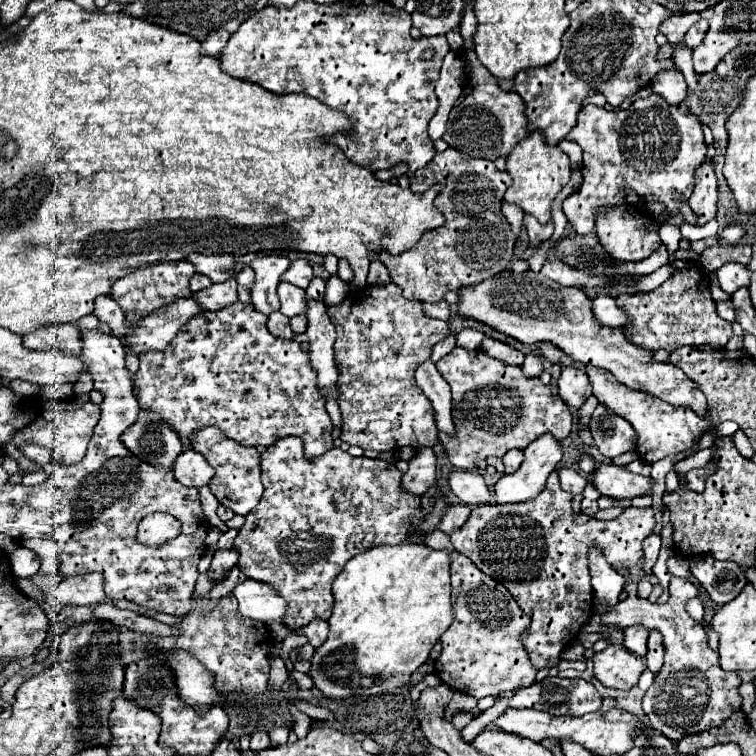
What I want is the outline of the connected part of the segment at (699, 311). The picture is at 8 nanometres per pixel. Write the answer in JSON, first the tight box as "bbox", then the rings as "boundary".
{"bbox":[615,263,733,353],"boundary":[[[687,263],[685,269],[677,269],[671,279],[667,279],[651,293],[621,295],[615,301],[631,317],[631,323],[623,329],[627,339],[649,351],[665,349],[671,353],[675,347],[683,345],[709,345],[715,349],[723,349],[733,337],[731,323],[723,321],[717,315],[715,301],[709,293],[709,277],[699,269],[697,263]]]}

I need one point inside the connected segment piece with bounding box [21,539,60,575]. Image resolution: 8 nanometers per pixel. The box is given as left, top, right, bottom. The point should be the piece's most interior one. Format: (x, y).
(47, 550)

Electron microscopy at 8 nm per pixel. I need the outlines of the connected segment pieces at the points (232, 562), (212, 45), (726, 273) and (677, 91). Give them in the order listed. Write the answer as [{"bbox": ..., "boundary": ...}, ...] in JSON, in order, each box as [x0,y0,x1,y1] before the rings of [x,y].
[{"bbox":[209,551,239,581],"boundary":[[[215,551],[213,555],[213,563],[209,569],[209,577],[211,581],[221,581],[223,577],[227,577],[227,573],[237,565],[239,553],[237,551]]]},{"bbox":[201,31,229,57],"boundary":[[[213,31],[213,33],[201,43],[201,53],[203,53],[203,55],[217,57],[219,51],[223,51],[223,47],[225,47],[227,41],[229,41],[229,33],[225,33],[225,31]]]},{"bbox":[717,263,751,295],"boundary":[[[727,263],[717,269],[717,279],[721,289],[731,295],[739,287],[747,287],[747,283],[751,283],[751,271],[741,263]]]},{"bbox":[651,67,687,105],"boundary":[[[671,67],[667,71],[659,71],[659,75],[651,79],[651,91],[661,95],[667,103],[679,105],[687,95],[687,83],[683,79],[683,73],[677,67]]]}]

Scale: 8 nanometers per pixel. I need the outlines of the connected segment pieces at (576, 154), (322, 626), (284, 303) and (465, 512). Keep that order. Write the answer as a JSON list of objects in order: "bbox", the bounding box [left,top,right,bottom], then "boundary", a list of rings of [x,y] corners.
[{"bbox":[559,141,581,169],"boundary":[[[559,141],[559,147],[567,153],[567,157],[571,159],[571,169],[579,169],[581,167],[581,147],[573,141]]]},{"bbox":[301,619,329,649],"boundary":[[[315,619],[315,621],[311,621],[307,627],[303,627],[301,633],[303,633],[303,635],[309,639],[309,643],[317,649],[319,645],[325,643],[325,639],[327,639],[327,635],[329,635],[329,625],[327,625],[327,621],[323,621],[323,619]]]},{"bbox":[279,283,307,317],"boundary":[[[279,283],[279,299],[281,299],[281,313],[287,317],[303,315],[307,309],[307,295],[303,289],[291,285],[291,283]]]},{"bbox":[439,503,471,535],"boundary":[[[457,503],[457,505],[451,505],[447,507],[447,515],[443,515],[443,523],[439,523],[439,529],[447,535],[451,535],[451,531],[459,525],[463,525],[469,517],[469,511],[471,507],[469,505],[463,505],[463,503]]]}]

